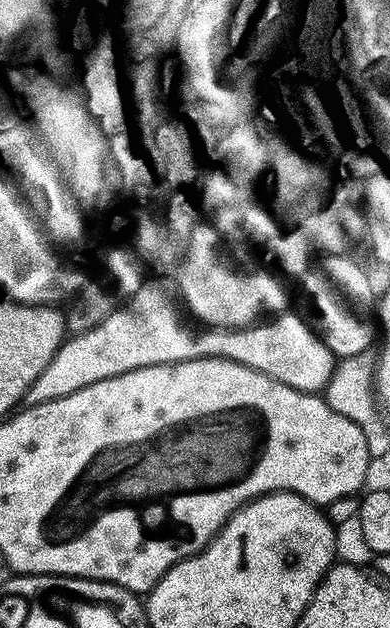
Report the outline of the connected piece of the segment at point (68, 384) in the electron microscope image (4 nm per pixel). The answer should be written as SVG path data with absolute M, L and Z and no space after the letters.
M144 280L137 291L103 320L91 328L76 331L76 336L68 335L64 339L49 366L45 366L37 382L29 386L26 403L33 405L53 398L65 398L65 394L74 394L85 386L93 386L93 382L120 376L129 370L176 364L201 356L216 356L249 366L302 392L323 390L334 372L336 356L328 350L314 327L302 315L294 316L291 310L284 310L268 319L271 320L268 324L256 322L246 328L190 328L182 315L181 296L176 285L174 288L167 280Z

